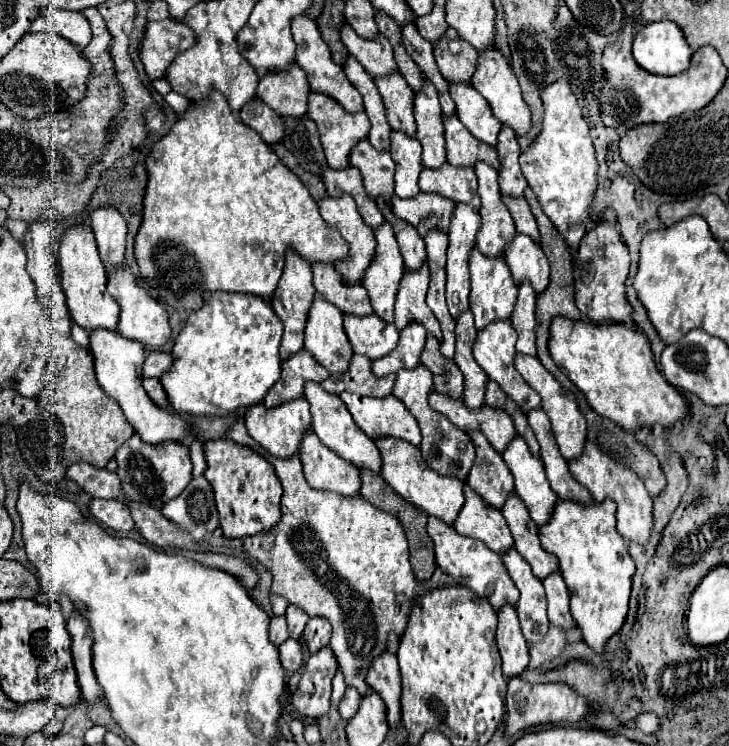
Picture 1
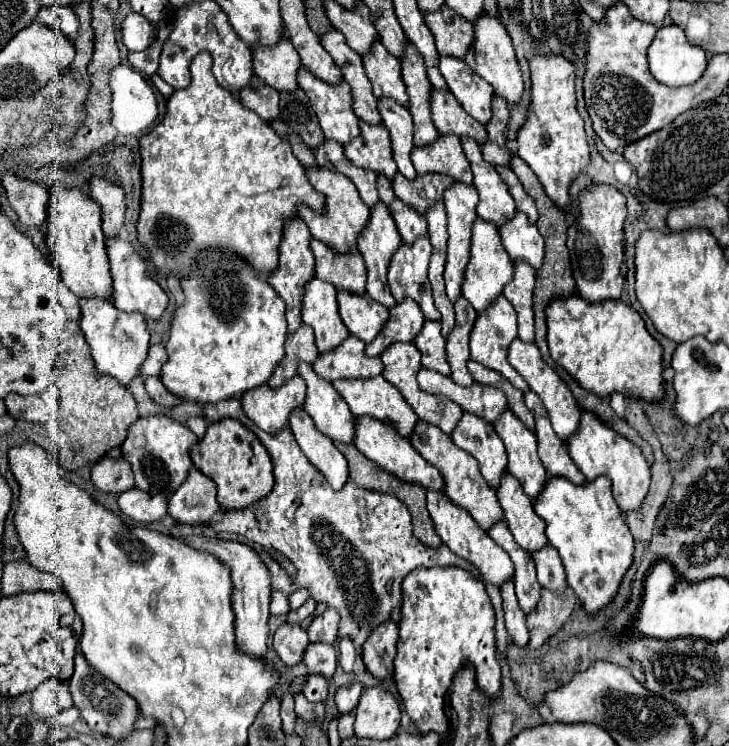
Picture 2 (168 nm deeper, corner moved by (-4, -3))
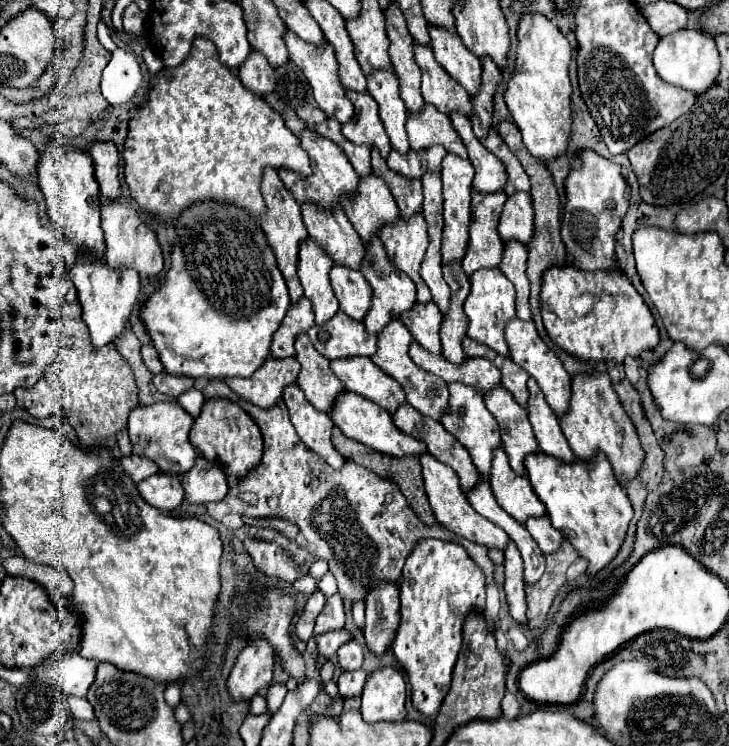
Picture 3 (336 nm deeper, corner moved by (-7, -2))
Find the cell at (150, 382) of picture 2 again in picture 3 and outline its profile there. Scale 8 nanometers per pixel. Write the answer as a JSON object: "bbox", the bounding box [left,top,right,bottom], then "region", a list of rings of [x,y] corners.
{"bbox":[152,372,194,398],"region":[[[166,372],[156,374],[152,378],[152,382],[158,388],[158,392],[162,392],[166,396],[172,396],[172,398],[178,398],[180,394],[188,392],[194,386],[194,380],[192,378],[178,378],[178,376],[170,376]]]}

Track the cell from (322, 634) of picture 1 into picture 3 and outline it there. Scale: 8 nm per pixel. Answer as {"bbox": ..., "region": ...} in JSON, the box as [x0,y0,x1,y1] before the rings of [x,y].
{"bbox":[314,594,344,634],"region":[[[334,594],[326,600],[324,610],[316,618],[314,634],[324,634],[328,630],[340,630],[344,626],[344,604],[340,594]]]}

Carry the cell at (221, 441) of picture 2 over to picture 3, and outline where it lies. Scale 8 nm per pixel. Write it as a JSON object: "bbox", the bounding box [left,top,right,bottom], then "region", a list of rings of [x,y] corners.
{"bbox":[190,400,262,478],"region":[[[206,400],[202,414],[194,420],[194,426],[190,430],[190,442],[196,448],[200,456],[204,456],[212,464],[220,464],[226,476],[244,478],[256,462],[260,462],[262,454],[262,438],[260,428],[256,428],[256,422],[234,402],[230,400]]]}

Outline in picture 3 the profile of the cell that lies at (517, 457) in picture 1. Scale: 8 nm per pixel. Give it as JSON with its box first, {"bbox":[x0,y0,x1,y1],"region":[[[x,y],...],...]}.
{"bbox":[484,386,540,474],"region":[[[498,386],[492,392],[484,394],[486,408],[496,418],[500,432],[502,432],[502,448],[510,458],[510,466],[516,474],[524,474],[524,458],[528,454],[540,452],[540,446],[536,446],[536,438],[532,434],[532,426],[528,422],[528,414],[522,406],[518,406],[512,398],[512,394]]]}

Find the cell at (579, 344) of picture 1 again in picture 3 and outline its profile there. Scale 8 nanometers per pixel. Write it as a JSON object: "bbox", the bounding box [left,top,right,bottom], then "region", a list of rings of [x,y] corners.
{"bbox":[540,266,658,362],"region":[[[574,266],[566,268],[550,268],[548,274],[542,278],[542,292],[540,292],[540,306],[542,306],[542,320],[550,340],[568,352],[570,356],[588,362],[624,362],[628,356],[638,358],[644,350],[652,350],[658,346],[658,328],[654,322],[652,312],[644,304],[642,296],[630,284],[630,280],[620,270],[606,270],[606,272],[582,272]]]}

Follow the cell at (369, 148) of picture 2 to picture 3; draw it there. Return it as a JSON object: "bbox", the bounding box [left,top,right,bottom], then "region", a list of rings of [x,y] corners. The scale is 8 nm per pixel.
{"bbox":[342,90,392,160],"region":[[[350,90],[346,94],[354,104],[354,116],[348,124],[342,126],[342,134],[356,146],[358,144],[376,146],[382,158],[386,160],[392,148],[390,148],[390,140],[384,130],[384,124],[380,122],[380,114],[374,98],[370,98],[370,94],[358,94]]]}

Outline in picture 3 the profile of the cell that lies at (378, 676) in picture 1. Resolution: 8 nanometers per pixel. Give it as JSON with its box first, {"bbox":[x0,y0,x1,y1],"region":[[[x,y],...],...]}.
{"bbox":[366,584,400,656],"region":[[[380,584],[366,598],[366,646],[374,656],[384,656],[394,642],[400,622],[400,598],[396,584]]]}

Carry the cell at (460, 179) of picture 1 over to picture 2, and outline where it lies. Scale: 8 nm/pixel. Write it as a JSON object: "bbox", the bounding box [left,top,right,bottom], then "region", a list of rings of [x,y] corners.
{"bbox":[411,135,473,183],"region":[[[439,135],[435,143],[427,147],[415,147],[411,161],[417,173],[447,173],[455,181],[473,183],[473,173],[469,161],[465,159],[463,147],[457,135]]]}

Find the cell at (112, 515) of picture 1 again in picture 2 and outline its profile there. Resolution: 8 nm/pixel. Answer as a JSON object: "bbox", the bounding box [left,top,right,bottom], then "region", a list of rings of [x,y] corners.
{"bbox":[119,487,167,523],"region":[[[137,487],[121,493],[119,513],[137,523],[151,523],[167,515],[167,497],[149,495]]]}

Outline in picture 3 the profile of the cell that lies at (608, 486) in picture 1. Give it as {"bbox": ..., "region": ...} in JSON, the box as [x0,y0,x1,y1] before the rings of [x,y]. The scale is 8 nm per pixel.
{"bbox":[560,372,646,486],"region":[[[596,372],[594,376],[572,378],[570,410],[560,420],[560,426],[578,460],[594,460],[602,452],[612,464],[614,474],[622,486],[626,486],[636,476],[640,476],[646,454],[640,446],[640,438],[632,420],[624,412],[616,392],[612,390],[612,384],[606,372]]]}

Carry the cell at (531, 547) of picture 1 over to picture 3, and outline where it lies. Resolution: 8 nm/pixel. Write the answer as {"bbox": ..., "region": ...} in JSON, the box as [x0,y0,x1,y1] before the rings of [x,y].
{"bbox":[490,450,546,526],"region":[[[496,450],[492,460],[492,472],[490,472],[490,488],[498,504],[522,526],[528,518],[544,518],[546,510],[540,498],[536,498],[528,476],[518,476],[512,472],[508,456],[500,450]]]}

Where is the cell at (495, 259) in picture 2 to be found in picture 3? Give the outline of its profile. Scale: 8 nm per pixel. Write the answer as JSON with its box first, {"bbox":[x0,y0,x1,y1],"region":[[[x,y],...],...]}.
{"bbox":[462,190,506,278],"region":[[[472,190],[472,222],[468,250],[462,260],[462,268],[468,278],[482,268],[498,268],[504,256],[504,242],[498,236],[498,218],[506,202],[502,192],[480,194]]]}

